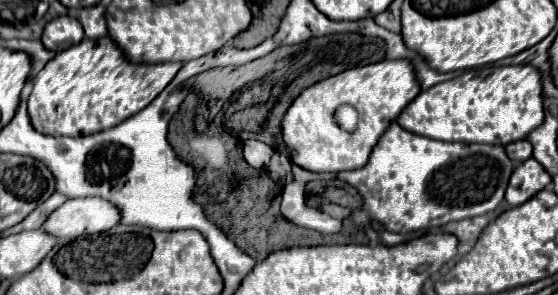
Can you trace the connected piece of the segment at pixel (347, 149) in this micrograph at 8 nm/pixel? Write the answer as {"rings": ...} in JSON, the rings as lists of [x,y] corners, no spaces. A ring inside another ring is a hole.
{"rings":[[[382,60],[376,64],[344,70],[336,76],[308,86],[288,108],[282,120],[282,142],[290,158],[306,168],[318,166],[314,172],[342,172],[362,168],[382,132],[400,116],[400,112],[420,94],[414,68],[408,60]],[[352,104],[358,110],[358,128],[348,134],[340,130],[332,114],[336,106]]]}

